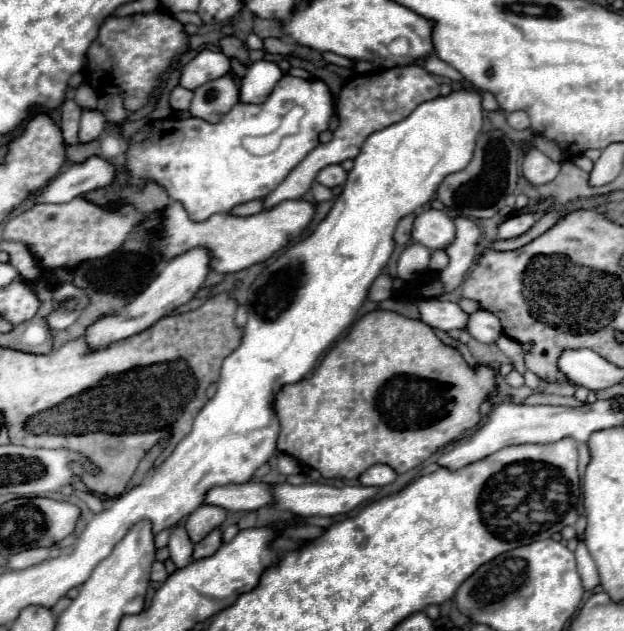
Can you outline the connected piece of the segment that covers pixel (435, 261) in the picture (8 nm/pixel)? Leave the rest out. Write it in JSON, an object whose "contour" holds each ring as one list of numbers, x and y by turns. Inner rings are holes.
{"contour":[[439,249,439,251,435,251,435,253,431,255,429,269,431,269,431,271,441,271,441,269,445,269,445,267,447,267,447,263,449,263,447,253,445,253,443,249]]}

